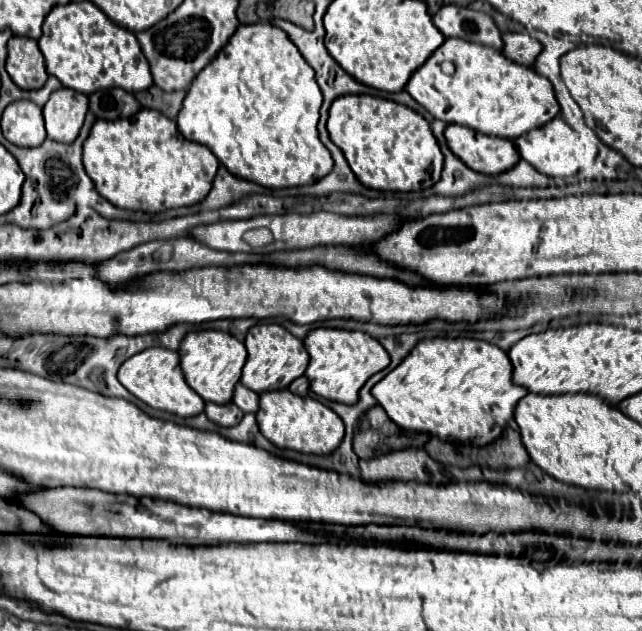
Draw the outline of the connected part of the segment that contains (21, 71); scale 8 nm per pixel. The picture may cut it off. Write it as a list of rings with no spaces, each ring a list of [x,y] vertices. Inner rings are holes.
[[[13,36],[9,40],[7,72],[11,80],[23,90],[41,88],[47,82],[43,54],[35,40],[25,36]]]

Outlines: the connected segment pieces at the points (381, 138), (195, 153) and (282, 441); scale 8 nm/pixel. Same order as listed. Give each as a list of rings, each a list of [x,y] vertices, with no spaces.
[[[369,94],[343,96],[331,104],[327,130],[367,188],[415,192],[433,186],[441,174],[443,154],[429,122],[403,104]]]
[[[143,108],[131,120],[129,118],[113,120],[113,122],[97,120],[91,128],[89,138],[83,144],[83,166],[89,178],[93,180],[97,192],[113,206],[131,212],[159,214],[171,208],[199,204],[211,190],[219,160],[207,146],[185,140],[173,120],[169,120],[157,110]]]
[[[271,390],[263,392],[259,400],[257,424],[263,436],[271,440],[279,448],[291,448],[305,454],[331,454],[343,440],[343,420],[325,404],[315,398],[301,398],[293,392],[285,390]]]

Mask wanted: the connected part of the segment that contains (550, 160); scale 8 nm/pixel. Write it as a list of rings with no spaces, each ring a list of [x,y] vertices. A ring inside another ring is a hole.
[[[559,116],[551,122],[547,122],[543,128],[535,128],[535,130],[515,138],[515,146],[521,154],[521,158],[525,158],[537,172],[541,172],[545,176],[571,176],[577,170],[581,170],[583,146],[579,142],[579,136]]]

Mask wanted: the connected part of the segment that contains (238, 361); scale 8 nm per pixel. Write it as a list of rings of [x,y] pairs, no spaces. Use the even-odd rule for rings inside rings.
[[[197,330],[187,332],[179,346],[179,358],[181,358],[181,370],[185,374],[187,384],[205,400],[215,404],[227,404],[233,398],[235,384],[241,378],[241,368],[245,364],[247,352],[243,342],[239,342],[229,332],[221,330]]]

